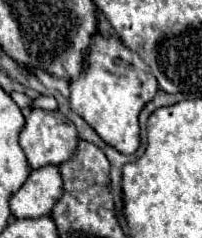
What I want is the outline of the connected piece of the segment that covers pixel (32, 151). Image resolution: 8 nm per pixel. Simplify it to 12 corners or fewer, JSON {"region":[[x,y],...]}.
{"region":[[31,109],[19,135],[33,169],[71,159],[79,137],[59,111]]}

